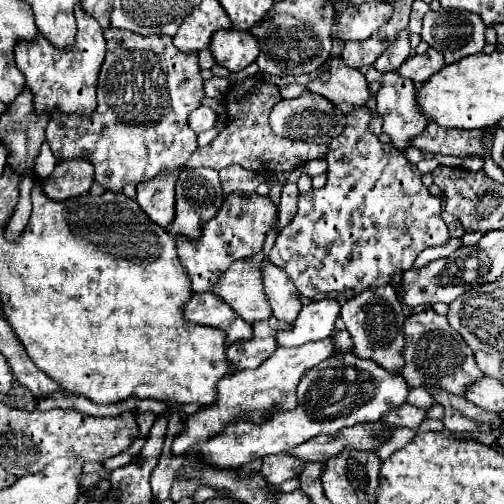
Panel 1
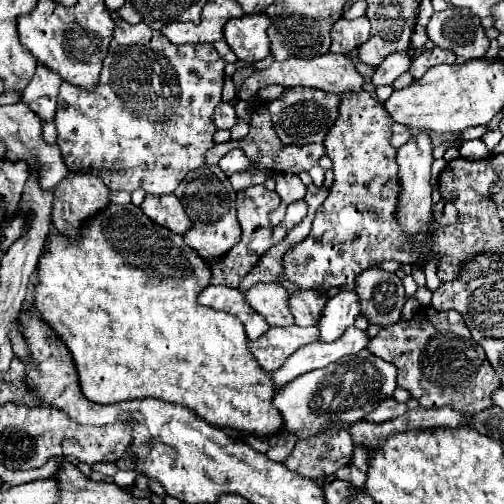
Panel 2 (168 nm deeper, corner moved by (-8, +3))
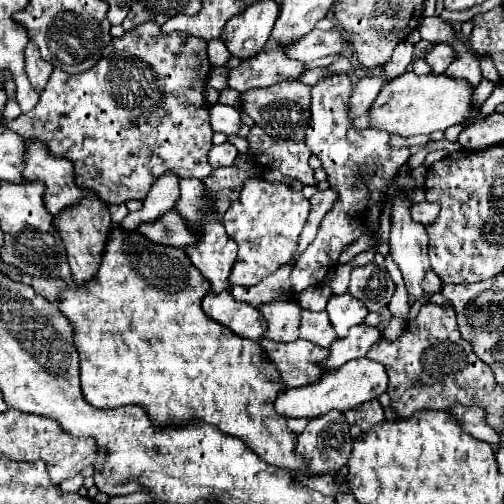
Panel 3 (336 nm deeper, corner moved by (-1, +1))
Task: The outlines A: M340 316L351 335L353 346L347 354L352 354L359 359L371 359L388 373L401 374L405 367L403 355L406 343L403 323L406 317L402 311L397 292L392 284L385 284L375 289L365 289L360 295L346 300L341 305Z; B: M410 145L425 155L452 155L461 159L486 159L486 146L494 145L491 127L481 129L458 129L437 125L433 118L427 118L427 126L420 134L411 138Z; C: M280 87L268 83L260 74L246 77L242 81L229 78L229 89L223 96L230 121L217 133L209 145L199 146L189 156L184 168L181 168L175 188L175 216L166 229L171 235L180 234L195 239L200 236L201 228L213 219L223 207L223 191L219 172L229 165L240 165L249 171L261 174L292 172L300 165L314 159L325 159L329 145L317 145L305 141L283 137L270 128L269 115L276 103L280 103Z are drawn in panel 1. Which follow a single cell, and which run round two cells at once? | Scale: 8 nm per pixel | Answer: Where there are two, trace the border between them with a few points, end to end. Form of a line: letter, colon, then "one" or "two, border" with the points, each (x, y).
A: one
B: one
C: two, border (184, 166), (189, 168), (207, 166), (218, 172)

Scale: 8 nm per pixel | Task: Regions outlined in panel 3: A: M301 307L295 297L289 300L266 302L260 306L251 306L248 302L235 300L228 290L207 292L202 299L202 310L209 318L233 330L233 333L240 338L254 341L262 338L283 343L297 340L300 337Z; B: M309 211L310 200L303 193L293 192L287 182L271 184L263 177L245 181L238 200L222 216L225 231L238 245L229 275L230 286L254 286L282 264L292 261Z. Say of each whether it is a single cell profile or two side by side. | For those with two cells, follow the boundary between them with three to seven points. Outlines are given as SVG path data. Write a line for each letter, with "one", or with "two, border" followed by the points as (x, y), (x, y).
A: two, border (256, 306), (266, 325), (262, 337)
B: one

